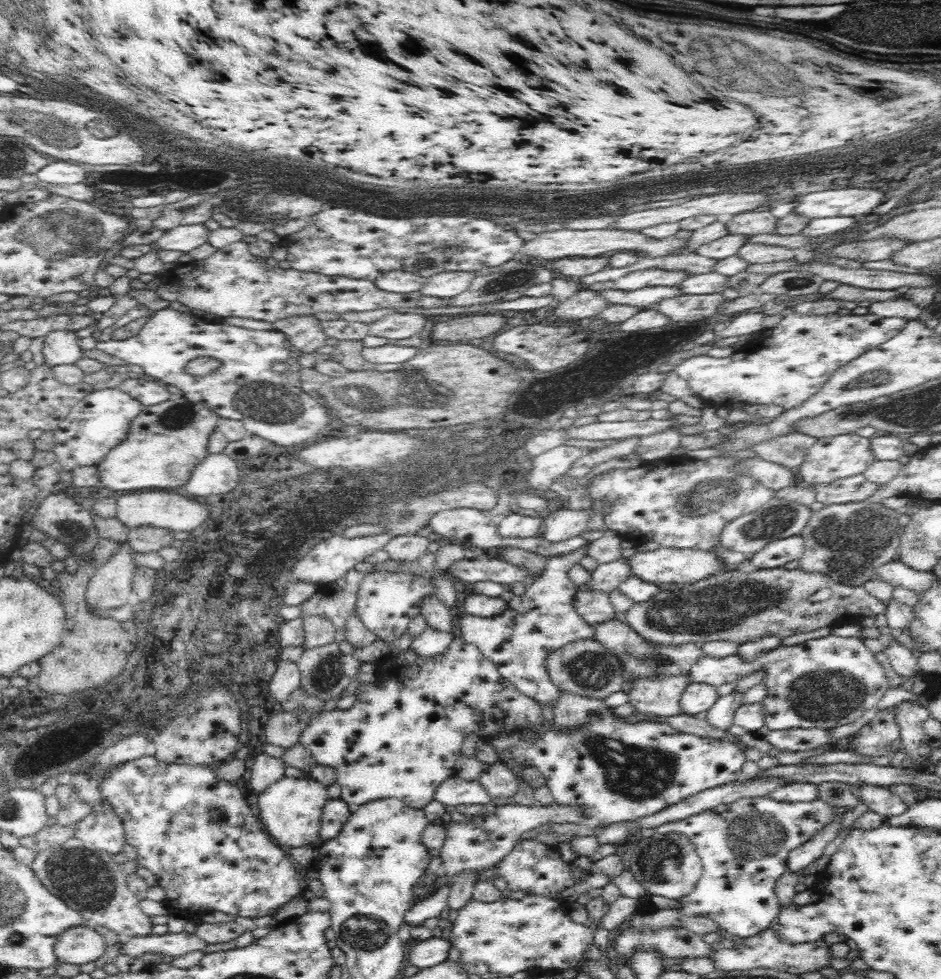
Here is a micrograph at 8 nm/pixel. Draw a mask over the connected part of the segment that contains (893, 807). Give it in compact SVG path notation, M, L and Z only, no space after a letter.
M864 784L859 786L858 790L860 791L859 799L876 814L890 818L890 816L900 816L906 812L905 802L887 787Z

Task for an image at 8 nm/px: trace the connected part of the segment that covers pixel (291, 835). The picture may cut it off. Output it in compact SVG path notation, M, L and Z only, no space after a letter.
M284 777L274 782L258 796L258 808L264 831L285 850L313 846L319 848L323 843L319 835L321 814L326 804L327 788L314 779Z

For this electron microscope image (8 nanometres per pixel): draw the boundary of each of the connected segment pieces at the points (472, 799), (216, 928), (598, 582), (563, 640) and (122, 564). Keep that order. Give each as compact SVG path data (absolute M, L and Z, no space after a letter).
M451 777L442 782L434 794L434 800L444 806L457 806L458 804L489 806L493 803L479 781L464 781L459 777Z
M237 916L234 920L223 923L206 923L197 921L195 934L207 944L218 944L218 942L230 942L242 936L244 932L256 928L256 919Z
M624 557L614 560L614 562L608 562L608 564L600 564L590 573L591 577L584 588L599 590L606 594L616 590L621 582L632 575L627 559Z
M589 543L558 557L546 560L544 572L526 584L523 595L514 595L507 602L505 616L480 618L464 614L455 625L455 634L468 644L476 645L480 652L491 660L502 675L509 680L524 696L533 698L540 707L545 704L555 706L558 700L558 687L548 676L545 658L549 652L565 644L584 638L594 639L594 627L588 624L574 609L576 586L567 575L567 570L588 555Z
M127 542L122 543L120 550L92 575L84 589L89 608L112 610L126 604L132 593L132 578L136 566L131 553Z

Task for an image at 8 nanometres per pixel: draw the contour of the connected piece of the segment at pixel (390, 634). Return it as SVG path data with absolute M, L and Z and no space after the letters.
M373 571L365 574L360 581L355 613L363 625L376 635L377 640L391 645L407 632L412 618L420 614L422 600L434 595L434 583L428 577L408 571Z

